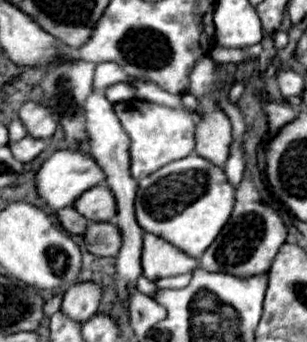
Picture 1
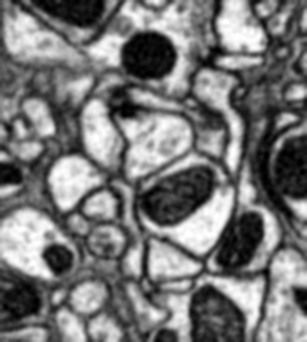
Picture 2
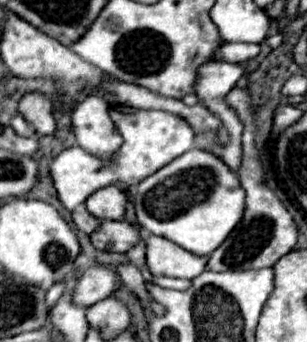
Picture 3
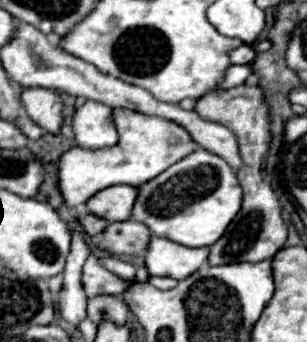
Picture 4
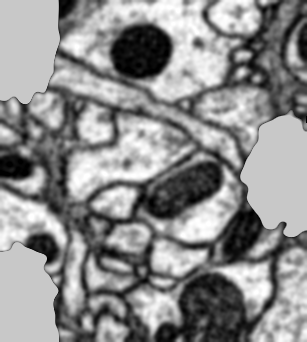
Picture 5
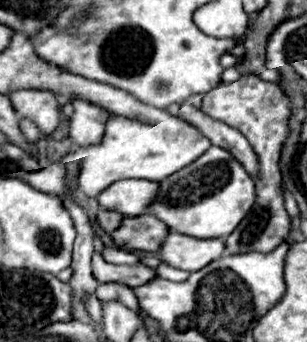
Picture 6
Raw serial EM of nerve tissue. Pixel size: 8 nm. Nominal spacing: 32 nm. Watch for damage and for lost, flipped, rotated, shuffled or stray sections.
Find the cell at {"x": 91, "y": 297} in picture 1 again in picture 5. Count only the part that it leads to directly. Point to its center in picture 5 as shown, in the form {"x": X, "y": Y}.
{"x": 97, "y": 280}

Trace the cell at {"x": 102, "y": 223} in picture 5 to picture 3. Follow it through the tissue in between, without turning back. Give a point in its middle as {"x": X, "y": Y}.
{"x": 88, "y": 224}

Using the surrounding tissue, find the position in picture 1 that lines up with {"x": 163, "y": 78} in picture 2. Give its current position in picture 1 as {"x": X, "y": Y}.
{"x": 164, "y": 74}

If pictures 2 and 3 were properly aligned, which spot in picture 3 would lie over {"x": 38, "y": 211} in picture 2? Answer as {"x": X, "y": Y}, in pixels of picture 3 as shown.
{"x": 41, "y": 207}

